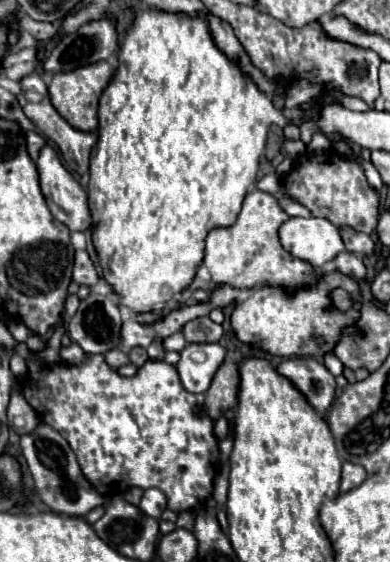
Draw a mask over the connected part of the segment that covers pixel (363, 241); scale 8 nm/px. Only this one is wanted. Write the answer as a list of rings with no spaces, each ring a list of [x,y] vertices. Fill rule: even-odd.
[[[342,228],[342,240],[348,252],[360,254],[360,256],[370,256],[374,254],[374,242],[368,234],[362,234],[358,230],[350,230],[350,228]]]

